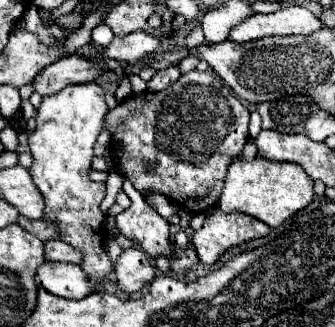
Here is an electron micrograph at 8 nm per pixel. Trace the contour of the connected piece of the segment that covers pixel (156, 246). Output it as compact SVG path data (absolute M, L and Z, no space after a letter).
M124 180L122 188L128 198L132 200L132 206L116 216L116 224L120 234L124 234L128 240L136 242L142 246L144 252L148 252L152 258L162 254L170 254L170 224L164 220L152 204L148 204L142 194L128 182Z

